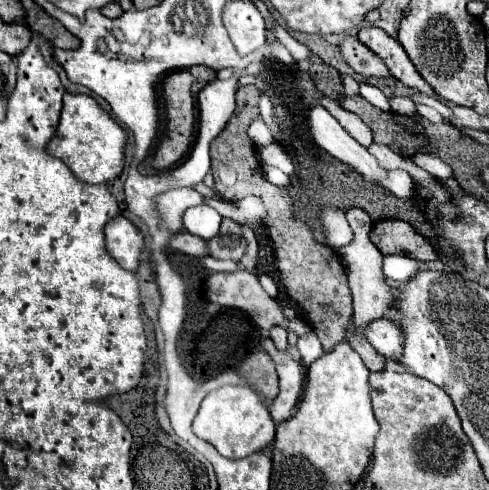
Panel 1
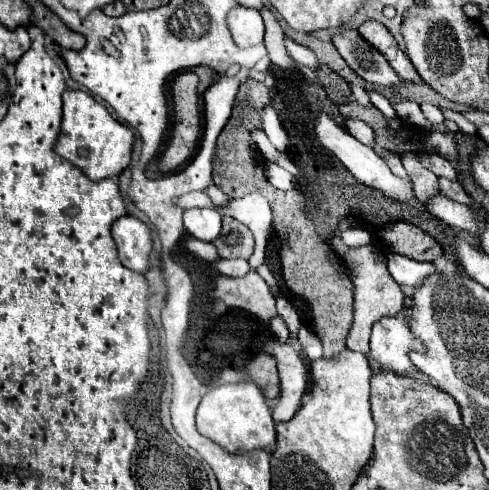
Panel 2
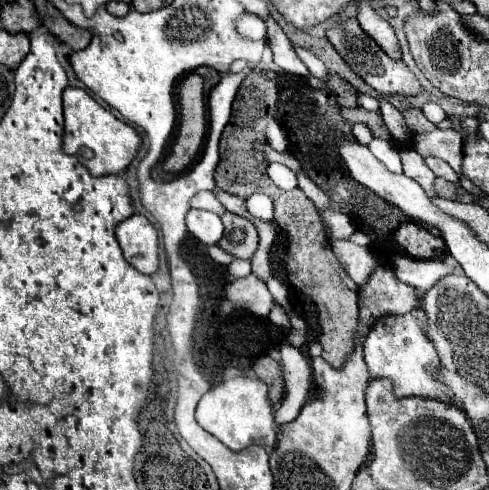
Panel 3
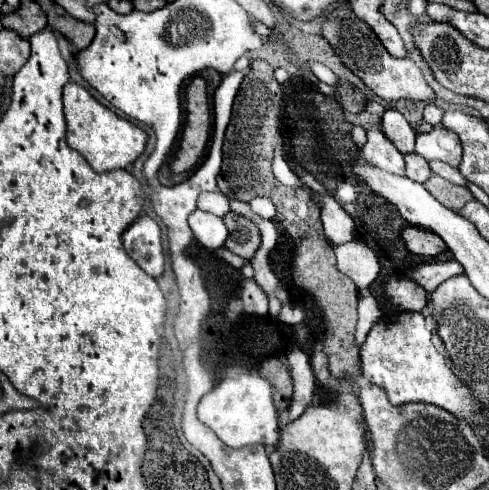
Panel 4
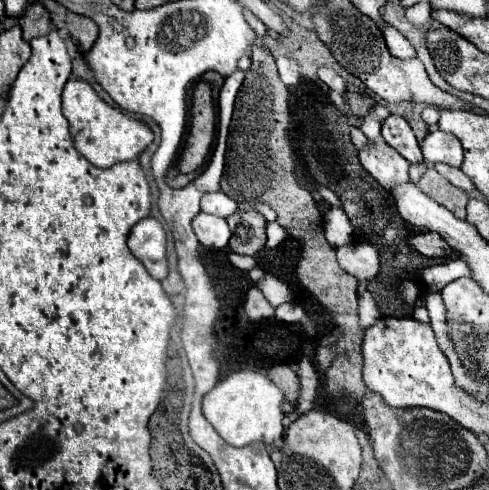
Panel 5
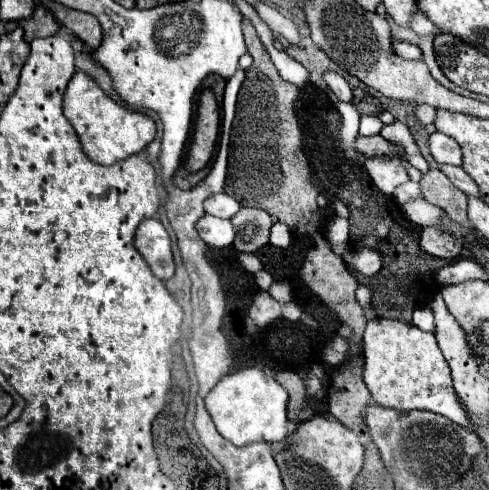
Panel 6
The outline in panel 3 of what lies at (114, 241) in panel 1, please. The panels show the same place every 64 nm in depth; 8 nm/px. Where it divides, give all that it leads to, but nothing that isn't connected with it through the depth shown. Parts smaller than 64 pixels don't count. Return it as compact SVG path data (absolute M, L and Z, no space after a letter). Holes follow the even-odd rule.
M140 214L130 216L116 228L116 238L124 252L124 258L140 272L154 274L160 268L158 260L158 230Z

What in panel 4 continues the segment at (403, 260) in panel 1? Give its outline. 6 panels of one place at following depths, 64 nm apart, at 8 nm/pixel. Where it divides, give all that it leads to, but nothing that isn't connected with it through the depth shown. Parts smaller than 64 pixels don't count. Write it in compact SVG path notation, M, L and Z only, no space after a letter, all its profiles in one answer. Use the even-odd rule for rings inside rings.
M450 260L448 264L434 264L434 262L432 264L420 264L414 270L406 272L406 276L410 276L420 286L424 286L428 290L428 294L434 292L448 278L454 278L460 274L464 274L464 268L456 260Z

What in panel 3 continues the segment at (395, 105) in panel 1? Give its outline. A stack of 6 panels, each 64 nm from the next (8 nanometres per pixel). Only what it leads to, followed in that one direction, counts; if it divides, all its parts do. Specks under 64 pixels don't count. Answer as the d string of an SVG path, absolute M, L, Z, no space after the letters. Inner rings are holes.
M408 110L408 112L404 112L404 118L406 118L406 124L410 126L410 130L414 134L418 134L418 132L432 132L436 128L432 122L428 122L424 118L424 114L420 110Z

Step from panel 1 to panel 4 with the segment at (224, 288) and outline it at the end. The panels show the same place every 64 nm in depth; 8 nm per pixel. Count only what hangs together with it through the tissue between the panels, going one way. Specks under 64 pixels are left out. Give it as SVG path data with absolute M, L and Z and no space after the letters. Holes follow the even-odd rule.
M244 280L238 292L238 298L244 304L244 310L248 314L256 314L256 316L268 316L268 298L266 294L258 288L258 284L254 280Z

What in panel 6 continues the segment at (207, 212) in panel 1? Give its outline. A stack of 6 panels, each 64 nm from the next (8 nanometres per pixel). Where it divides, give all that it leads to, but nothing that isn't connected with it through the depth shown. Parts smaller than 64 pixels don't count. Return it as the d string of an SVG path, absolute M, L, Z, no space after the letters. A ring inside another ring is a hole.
M204 214L200 218L200 222L196 224L196 230L210 248L228 248L234 244L234 238L236 238L236 228L232 226L230 220L216 218L210 214Z

